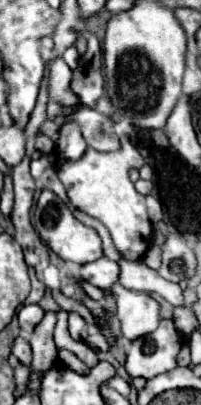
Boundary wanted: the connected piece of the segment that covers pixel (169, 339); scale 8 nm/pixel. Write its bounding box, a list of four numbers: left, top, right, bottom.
[126,320,182,380]

